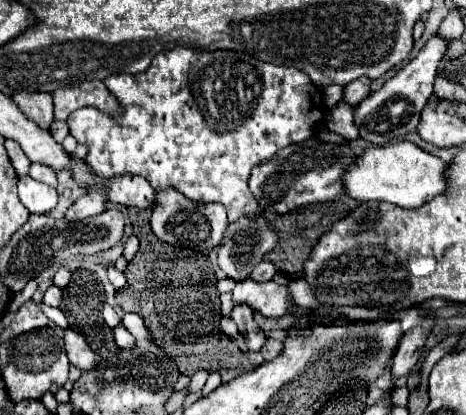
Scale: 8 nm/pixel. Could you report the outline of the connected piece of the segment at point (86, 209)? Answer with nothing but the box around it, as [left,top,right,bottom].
[64,189,106,223]

